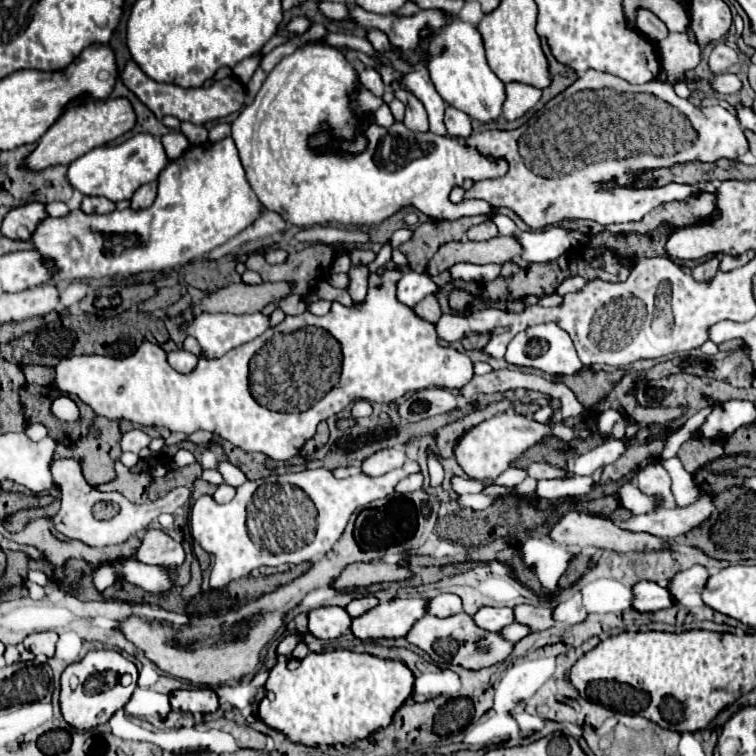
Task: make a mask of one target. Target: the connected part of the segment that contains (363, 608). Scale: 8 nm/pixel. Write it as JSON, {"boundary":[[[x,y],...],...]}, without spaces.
{"boundary":[[[362,596],[362,598],[356,598],[352,600],[348,606],[346,606],[346,612],[356,618],[356,616],[362,616],[364,612],[368,612],[370,608],[374,608],[378,604],[378,600],[374,596]]]}

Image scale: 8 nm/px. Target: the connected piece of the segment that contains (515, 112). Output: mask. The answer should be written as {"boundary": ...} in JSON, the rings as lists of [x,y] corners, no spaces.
{"boundary":[[[508,82],[504,88],[506,88],[506,100],[502,106],[502,114],[506,116],[506,120],[520,118],[530,108],[534,108],[542,96],[542,90],[522,82]]]}

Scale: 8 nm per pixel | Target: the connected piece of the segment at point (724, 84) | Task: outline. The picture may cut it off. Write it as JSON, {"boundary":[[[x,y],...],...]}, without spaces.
{"boundary":[[[718,74],[712,82],[710,82],[720,94],[736,94],[742,88],[742,80],[736,74]]]}

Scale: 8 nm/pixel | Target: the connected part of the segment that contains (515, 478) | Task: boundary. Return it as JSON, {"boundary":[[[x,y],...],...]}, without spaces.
{"boundary":[[[510,468],[506,470],[498,480],[496,484],[502,484],[502,486],[508,486],[508,488],[516,488],[522,480],[526,478],[526,470],[520,470],[520,468]]]}

